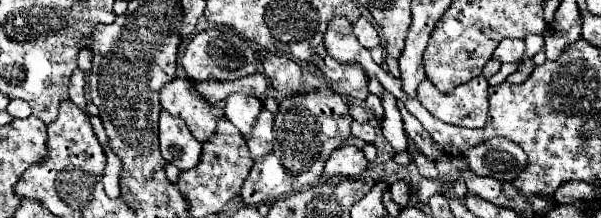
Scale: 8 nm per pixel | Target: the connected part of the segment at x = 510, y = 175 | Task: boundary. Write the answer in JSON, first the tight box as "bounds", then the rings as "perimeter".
{"bounds":[463,138,527,182],"perimeter":[[[491,138],[473,146],[463,158],[477,176],[491,176],[501,182],[513,182],[527,168],[527,154],[507,138]]]}

